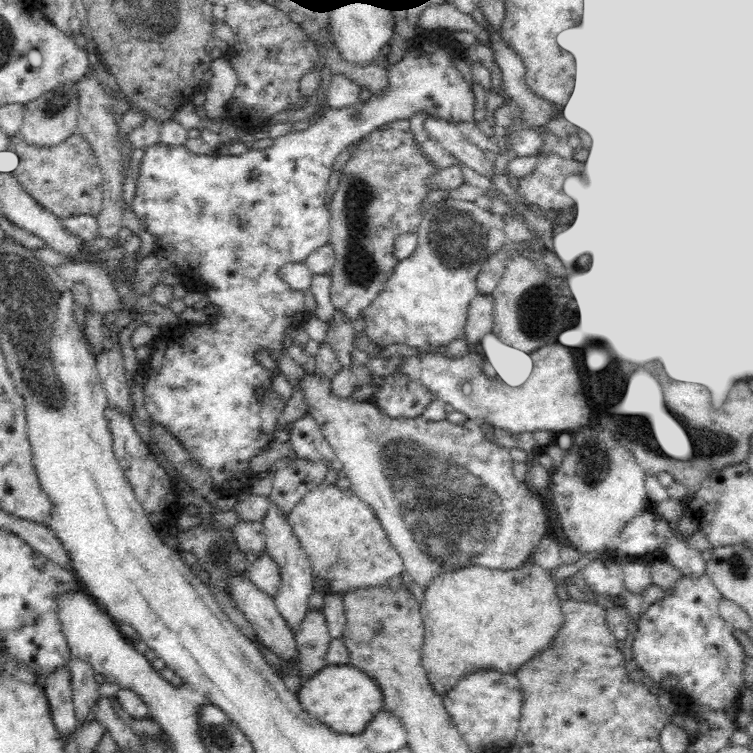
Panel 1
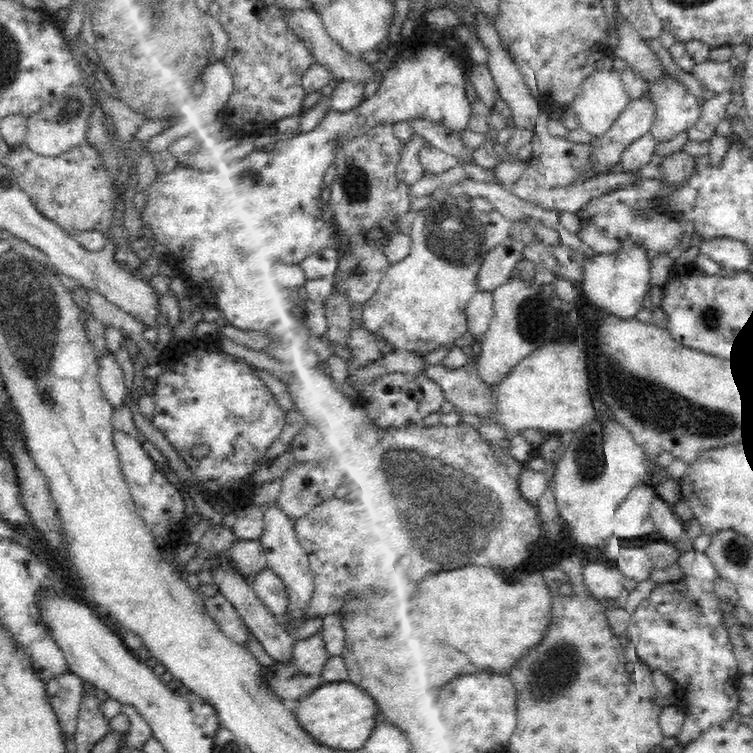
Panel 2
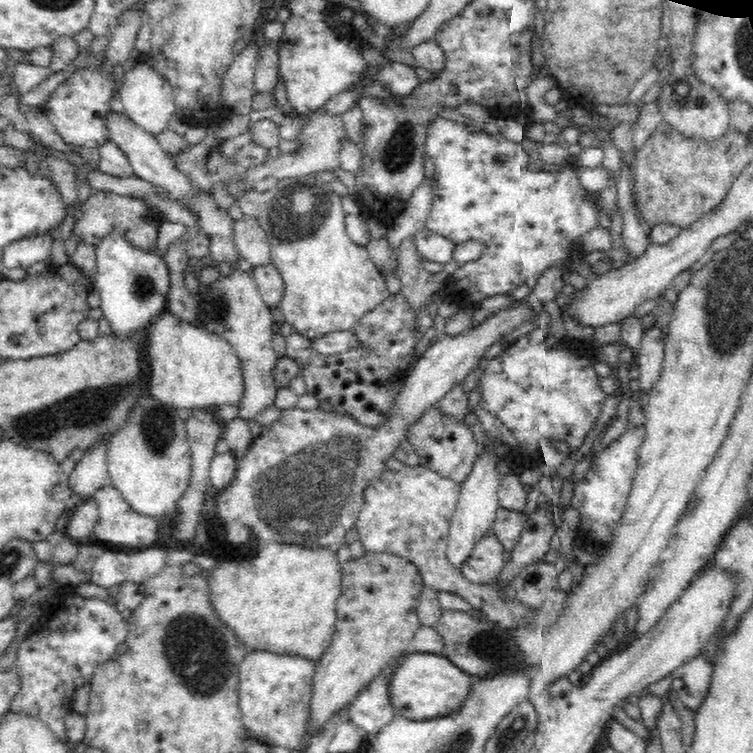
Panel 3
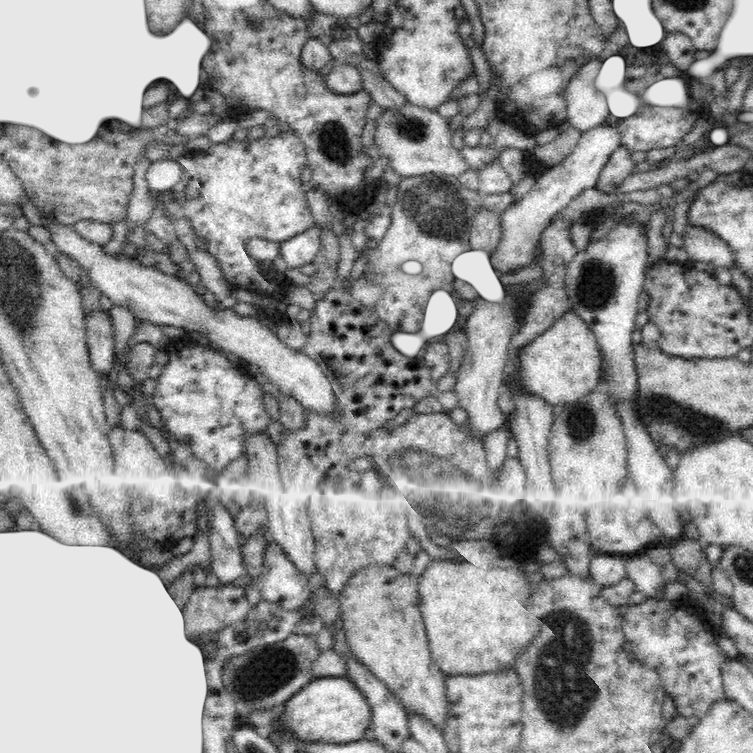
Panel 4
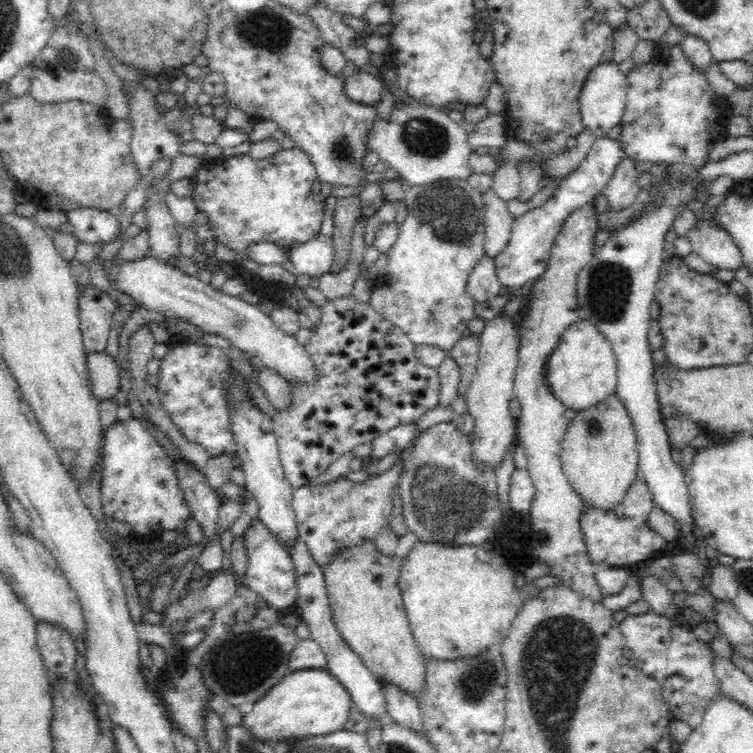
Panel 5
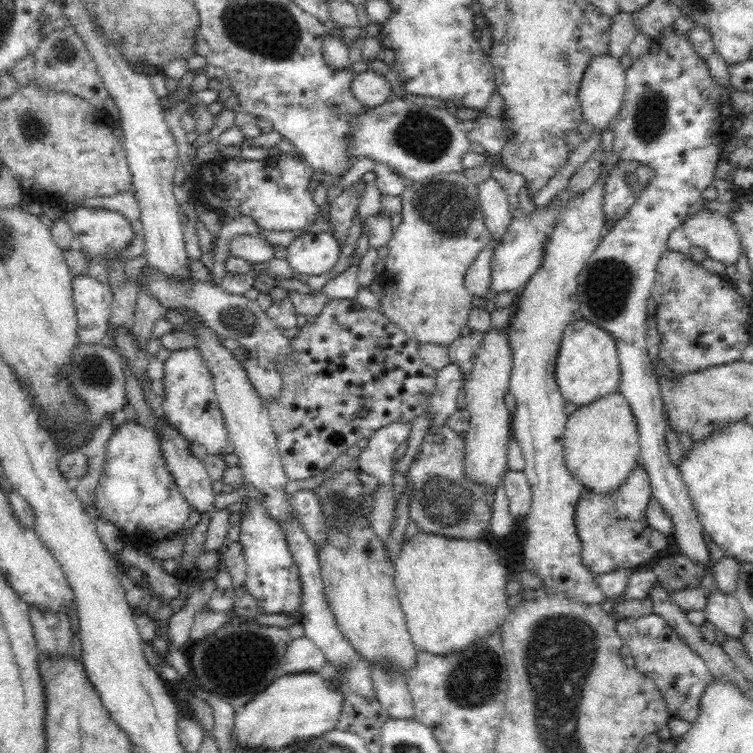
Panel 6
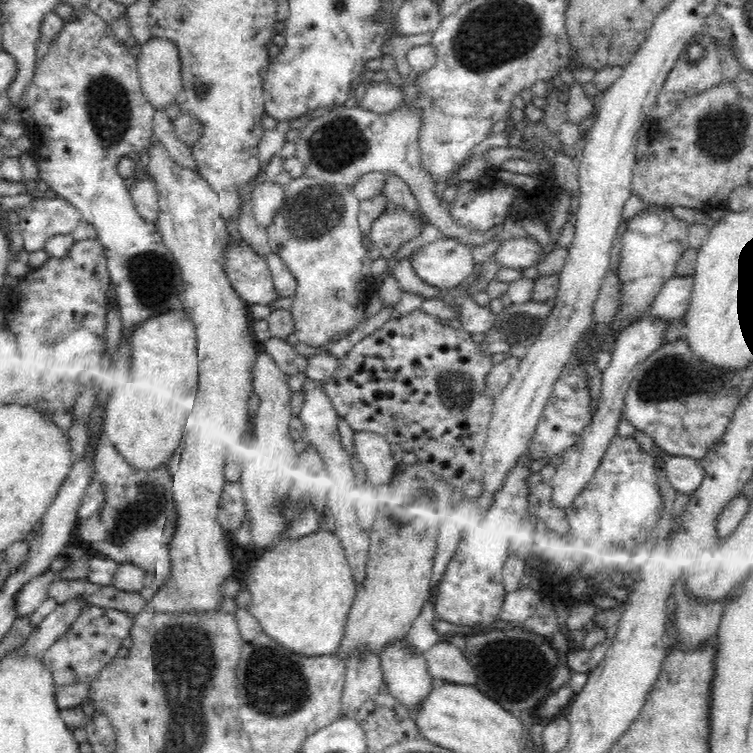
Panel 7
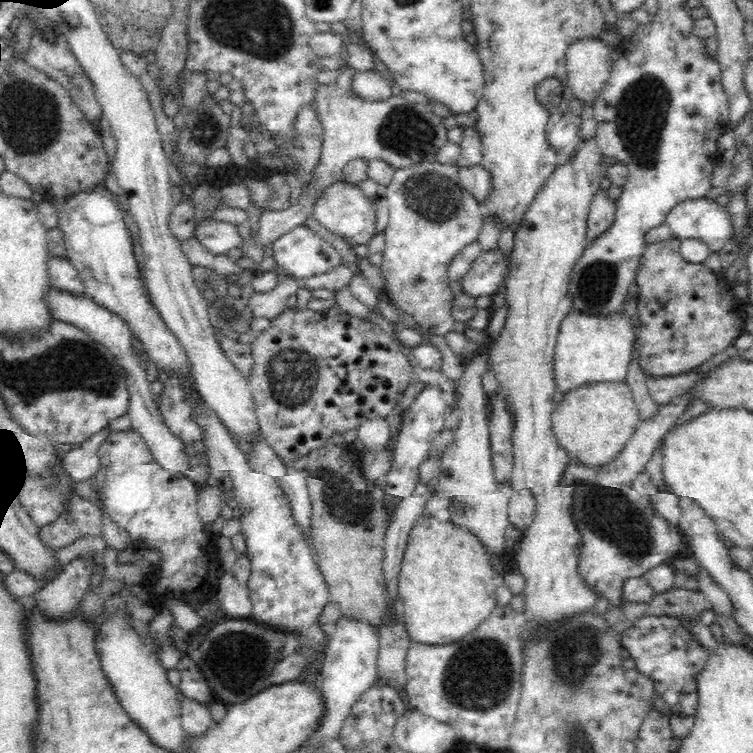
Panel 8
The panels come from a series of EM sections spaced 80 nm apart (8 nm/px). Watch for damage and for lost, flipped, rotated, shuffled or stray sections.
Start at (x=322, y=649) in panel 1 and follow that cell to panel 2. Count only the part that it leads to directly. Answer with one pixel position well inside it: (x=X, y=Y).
(x=294, y=680)

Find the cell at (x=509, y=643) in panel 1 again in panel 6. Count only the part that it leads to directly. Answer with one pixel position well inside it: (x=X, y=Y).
(x=453, y=591)

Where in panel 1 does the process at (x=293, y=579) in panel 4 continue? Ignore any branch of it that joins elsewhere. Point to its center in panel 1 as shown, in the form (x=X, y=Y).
(x=265, y=573)

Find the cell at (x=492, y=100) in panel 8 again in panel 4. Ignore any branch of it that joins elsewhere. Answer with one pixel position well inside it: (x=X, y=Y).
(x=539, y=30)

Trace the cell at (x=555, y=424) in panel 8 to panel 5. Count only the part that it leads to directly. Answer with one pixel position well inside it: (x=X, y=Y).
(x=600, y=450)

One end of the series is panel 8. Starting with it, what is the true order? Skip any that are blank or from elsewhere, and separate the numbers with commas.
8, 7, 6, 5, 4, 3, 2, 1

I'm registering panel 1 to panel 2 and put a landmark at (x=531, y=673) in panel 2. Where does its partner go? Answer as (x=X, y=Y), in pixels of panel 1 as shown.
(x=532, y=669)

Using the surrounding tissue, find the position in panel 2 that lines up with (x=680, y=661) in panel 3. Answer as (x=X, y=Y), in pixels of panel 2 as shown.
(x=76, y=665)

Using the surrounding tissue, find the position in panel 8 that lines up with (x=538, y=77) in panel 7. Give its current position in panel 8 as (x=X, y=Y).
(x=210, y=66)

